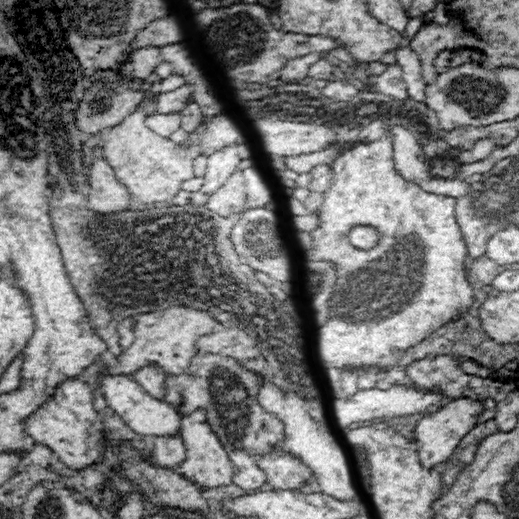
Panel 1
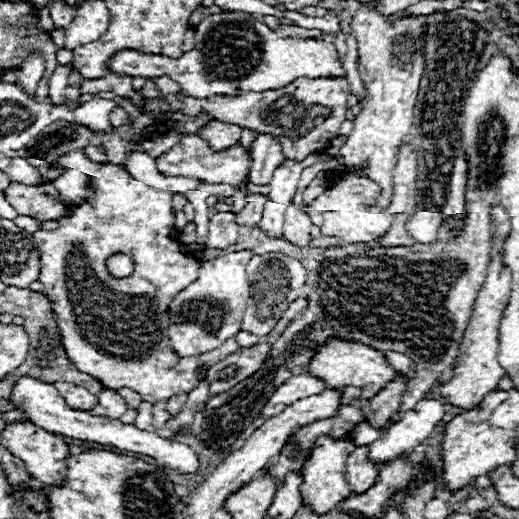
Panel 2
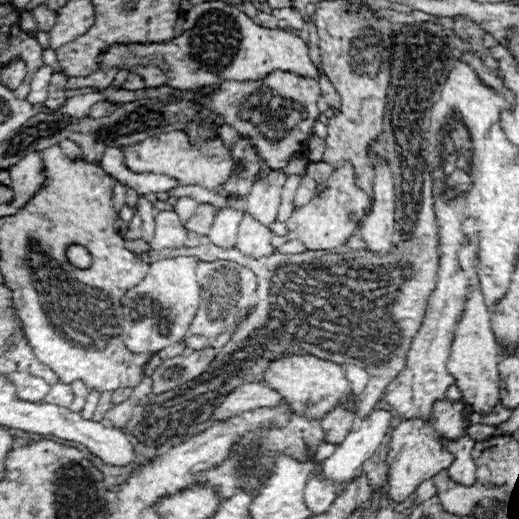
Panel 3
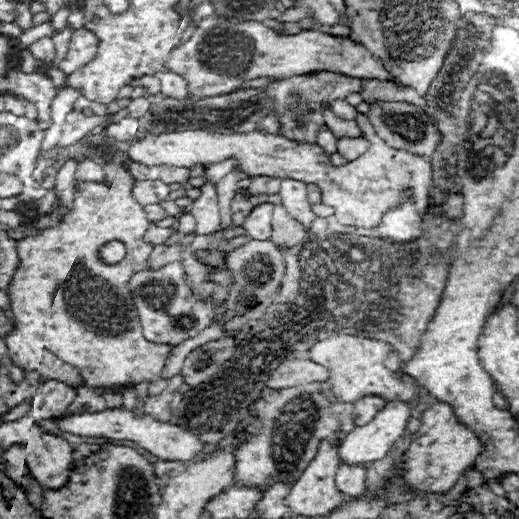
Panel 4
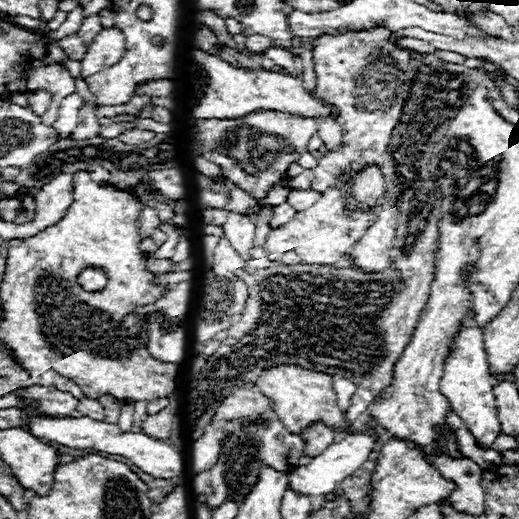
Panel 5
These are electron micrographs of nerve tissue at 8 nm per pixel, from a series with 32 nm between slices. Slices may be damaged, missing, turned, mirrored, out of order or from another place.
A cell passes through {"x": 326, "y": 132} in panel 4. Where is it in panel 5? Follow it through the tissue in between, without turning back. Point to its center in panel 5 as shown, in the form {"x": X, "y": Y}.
{"x": 280, "y": 194}

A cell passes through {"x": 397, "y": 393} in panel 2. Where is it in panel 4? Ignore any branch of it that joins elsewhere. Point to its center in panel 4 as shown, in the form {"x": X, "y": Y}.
{"x": 366, "y": 409}

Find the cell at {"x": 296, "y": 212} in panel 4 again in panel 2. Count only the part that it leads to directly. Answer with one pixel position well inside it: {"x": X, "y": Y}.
{"x": 284, "y": 184}

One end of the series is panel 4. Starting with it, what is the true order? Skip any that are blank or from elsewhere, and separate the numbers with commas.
4, 1, 5, 3, 2

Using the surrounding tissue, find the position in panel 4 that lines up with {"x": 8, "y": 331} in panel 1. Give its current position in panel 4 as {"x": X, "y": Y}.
{"x": 500, "y": 349}

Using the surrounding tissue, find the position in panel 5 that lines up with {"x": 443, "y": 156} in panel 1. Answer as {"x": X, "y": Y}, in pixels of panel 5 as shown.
{"x": 23, "y": 198}

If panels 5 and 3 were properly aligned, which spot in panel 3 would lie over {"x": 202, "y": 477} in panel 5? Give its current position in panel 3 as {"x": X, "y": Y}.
{"x": 205, "y": 472}

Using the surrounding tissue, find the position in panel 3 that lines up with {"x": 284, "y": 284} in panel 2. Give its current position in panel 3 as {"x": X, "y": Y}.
{"x": 235, "y": 290}

